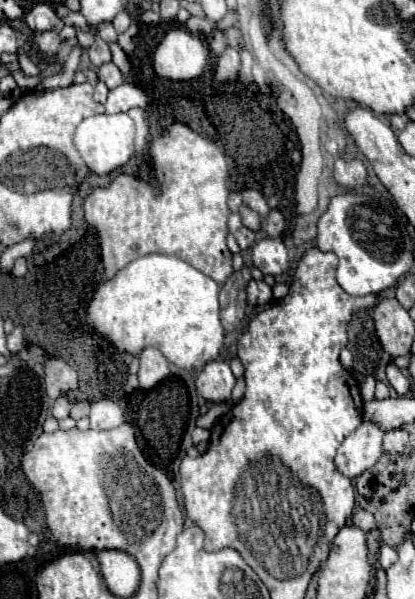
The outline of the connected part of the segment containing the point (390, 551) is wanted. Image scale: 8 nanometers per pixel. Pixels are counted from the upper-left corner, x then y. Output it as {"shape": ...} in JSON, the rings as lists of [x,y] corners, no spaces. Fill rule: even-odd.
{"shape":[[[381,545],[381,553],[379,553],[379,563],[381,563],[381,567],[383,569],[387,569],[387,567],[391,567],[393,563],[397,561],[397,551],[393,549],[393,547],[389,547],[389,545]]]}

